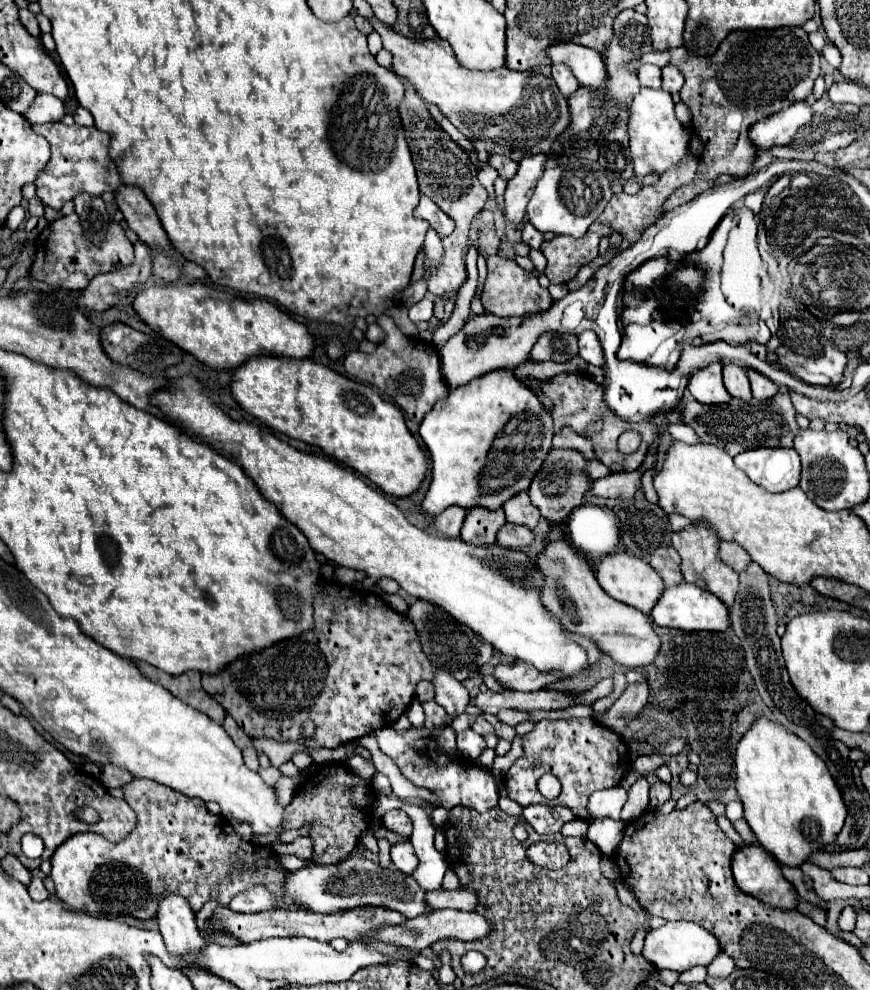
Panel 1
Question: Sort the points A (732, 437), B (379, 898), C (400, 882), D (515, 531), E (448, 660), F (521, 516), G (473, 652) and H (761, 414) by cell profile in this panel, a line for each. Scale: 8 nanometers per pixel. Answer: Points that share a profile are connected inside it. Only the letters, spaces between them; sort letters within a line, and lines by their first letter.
A H
B C
D
E G
F

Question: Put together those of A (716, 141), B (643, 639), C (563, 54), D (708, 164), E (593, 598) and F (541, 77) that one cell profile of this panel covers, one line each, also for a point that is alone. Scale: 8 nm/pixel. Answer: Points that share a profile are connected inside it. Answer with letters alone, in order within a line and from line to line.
A D
B E
C
F

